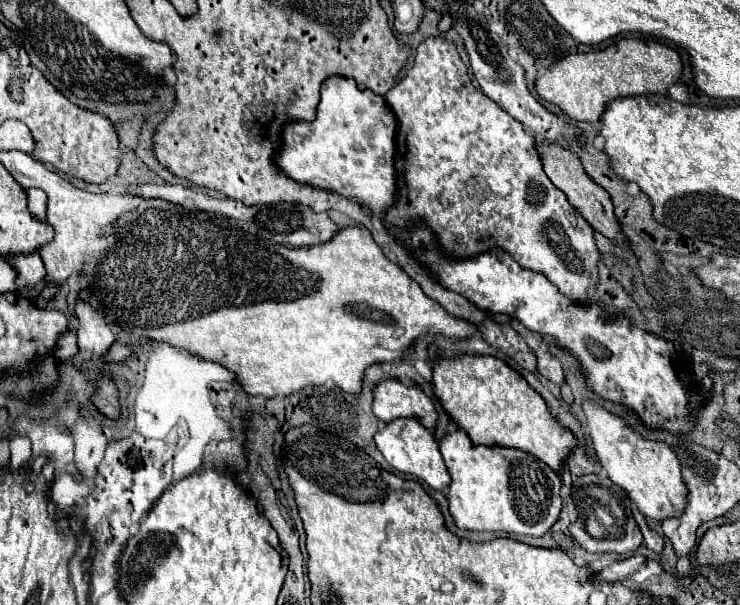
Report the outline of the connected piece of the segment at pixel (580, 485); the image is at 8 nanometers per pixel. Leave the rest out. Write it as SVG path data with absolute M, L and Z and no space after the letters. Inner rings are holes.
M586 474L574 480L570 496L564 500L570 518L570 532L588 552L630 554L642 544L642 532L632 516L632 500L606 474ZM574 506L574 512L570 512Z

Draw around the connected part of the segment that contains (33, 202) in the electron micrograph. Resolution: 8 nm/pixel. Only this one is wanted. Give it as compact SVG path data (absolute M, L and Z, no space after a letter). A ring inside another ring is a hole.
M29 188L26 190L28 196L28 206L30 206L30 212L38 218L44 218L46 216L46 194L40 190L40 188Z

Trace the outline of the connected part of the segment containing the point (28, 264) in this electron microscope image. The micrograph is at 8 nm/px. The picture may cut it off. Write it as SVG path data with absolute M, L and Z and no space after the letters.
M30 252L30 256L10 256L6 262L18 272L18 290L20 288L36 288L38 282L46 278L46 268L38 252Z

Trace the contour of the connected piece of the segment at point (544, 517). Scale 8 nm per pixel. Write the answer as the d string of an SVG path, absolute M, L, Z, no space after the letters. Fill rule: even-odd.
M464 430L444 436L440 452L452 476L448 502L458 528L492 530L510 536L544 536L558 520L562 510L562 482L536 456L504 446L476 446Z

